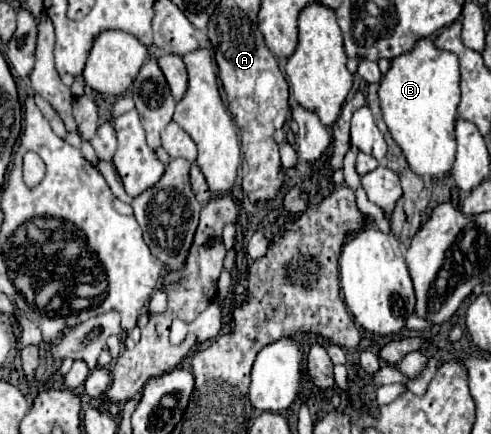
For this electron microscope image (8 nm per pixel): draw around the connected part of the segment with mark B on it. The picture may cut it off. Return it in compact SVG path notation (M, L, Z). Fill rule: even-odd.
M422 38L410 52L390 60L388 72L380 82L380 108L392 138L402 148L410 168L422 178L438 178L450 172L456 140L454 122L460 102L458 58L452 52L434 48L432 38Z

